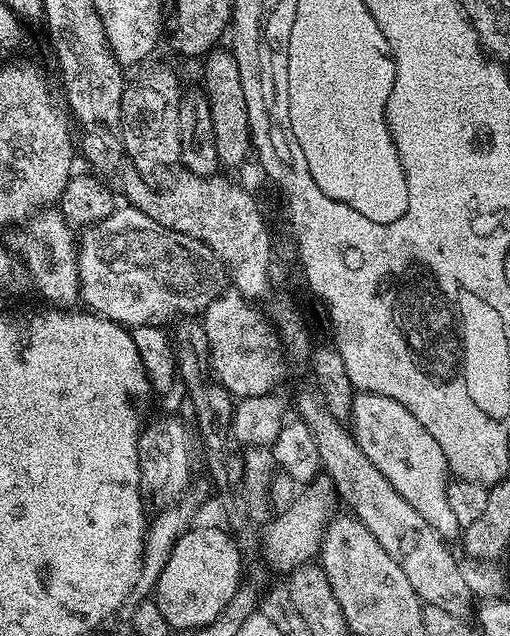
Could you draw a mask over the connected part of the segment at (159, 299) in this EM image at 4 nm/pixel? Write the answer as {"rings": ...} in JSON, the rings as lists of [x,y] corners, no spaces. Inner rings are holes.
{"rings":[[[129,204],[119,205],[104,220],[94,226],[85,227],[76,245],[81,301],[86,301],[90,305],[87,307],[93,313],[127,328],[166,324],[162,322],[169,318],[178,320],[183,316],[201,315],[206,306],[223,293],[222,281],[225,283],[228,278],[218,255],[212,252],[212,248],[208,248],[208,244],[184,232],[164,228],[159,222]]]}

